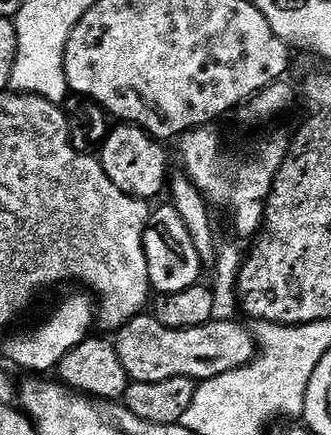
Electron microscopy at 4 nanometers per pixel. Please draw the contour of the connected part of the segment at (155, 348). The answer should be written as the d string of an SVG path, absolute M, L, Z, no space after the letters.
M141 314L128 321L123 328L115 333L114 343L118 350L118 358L122 358L122 366L126 366L126 374L132 382L166 382L166 378L190 378L203 382L221 376L232 370L245 367L255 359L258 353L257 341L253 333L235 324L232 320L214 318L208 324L203 324L190 330L170 330L162 326L151 314Z

